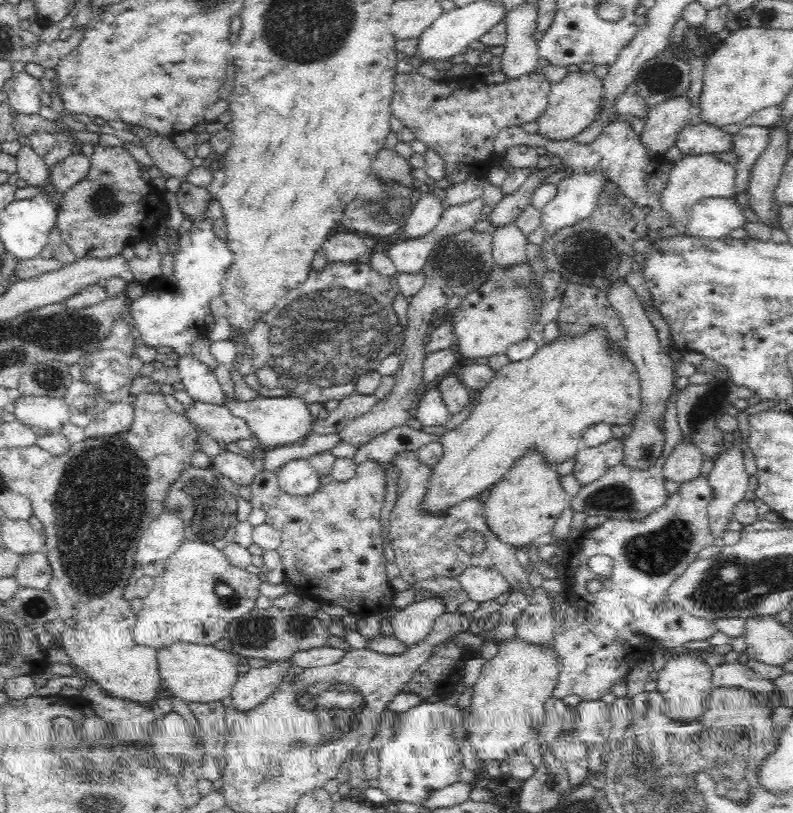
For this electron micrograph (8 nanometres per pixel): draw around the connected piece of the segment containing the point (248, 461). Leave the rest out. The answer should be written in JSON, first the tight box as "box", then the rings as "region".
{"box":[212,450,256,485],"region":[[[222,450],[217,456],[212,458],[215,468],[222,472],[224,476],[231,478],[234,483],[248,485],[256,476],[256,469],[252,465],[253,458],[244,457],[242,454]]]}

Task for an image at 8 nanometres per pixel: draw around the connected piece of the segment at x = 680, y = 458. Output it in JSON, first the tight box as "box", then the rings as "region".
{"box":[662,436,704,482],"region":[[[682,436],[663,464],[662,474],[674,482],[684,482],[700,476],[704,464],[704,452],[688,437]]]}

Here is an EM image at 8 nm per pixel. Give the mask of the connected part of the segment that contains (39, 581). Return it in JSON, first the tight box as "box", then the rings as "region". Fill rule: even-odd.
{"box":[14,550,50,590],"region":[[[43,550],[21,555],[14,577],[20,587],[47,590],[50,569]]]}

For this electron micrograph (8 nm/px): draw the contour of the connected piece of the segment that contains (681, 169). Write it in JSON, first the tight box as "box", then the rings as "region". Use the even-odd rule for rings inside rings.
{"box":[662,153,737,228],"region":[[[718,153],[686,154],[676,161],[675,168],[669,177],[666,191],[662,196],[662,205],[665,212],[671,215],[674,221],[672,226],[679,228],[685,225],[690,216],[690,210],[698,203],[708,198],[737,199],[737,171],[734,165],[721,160]]]}

